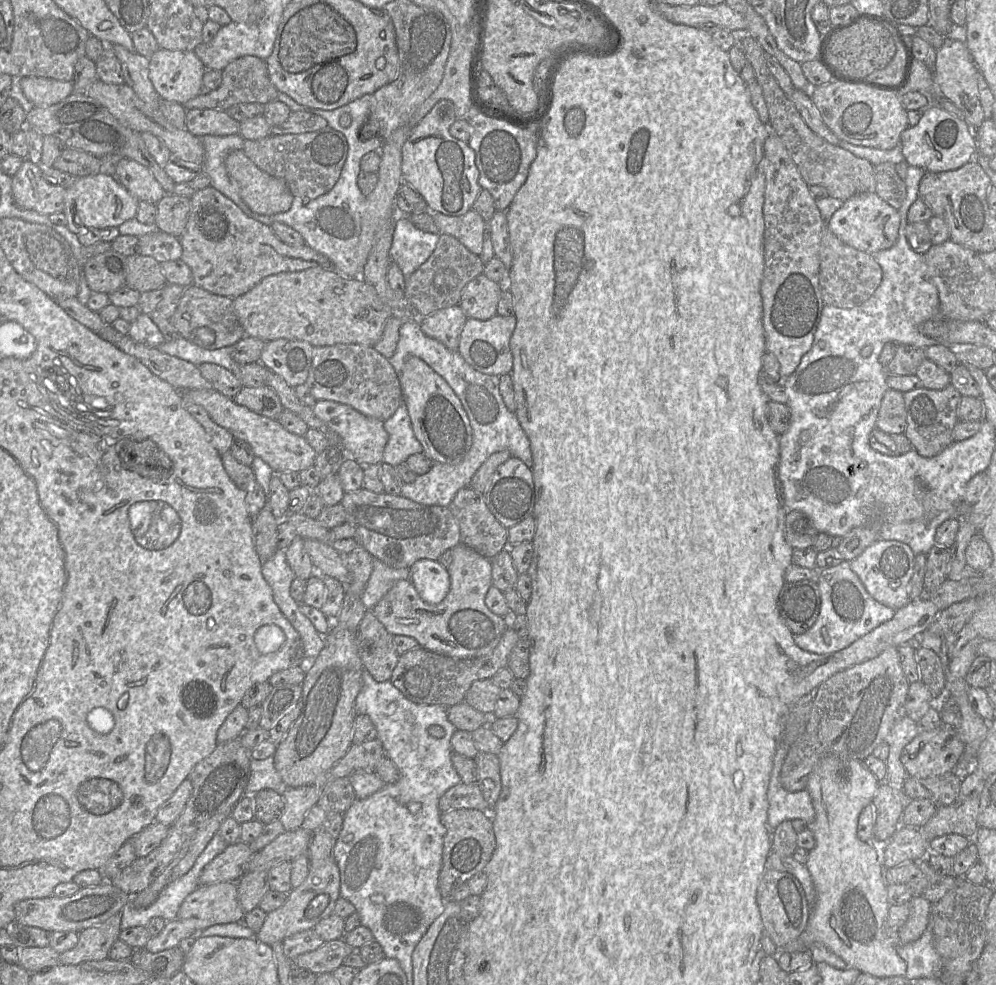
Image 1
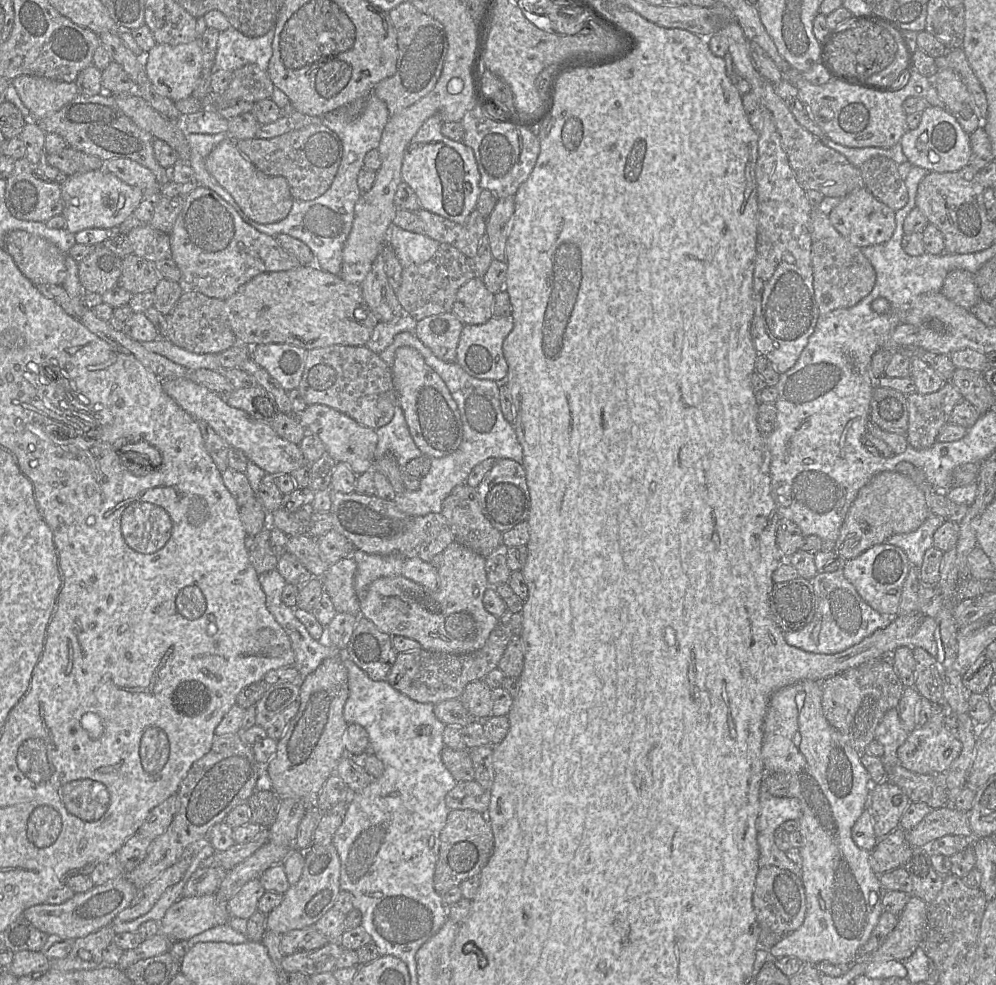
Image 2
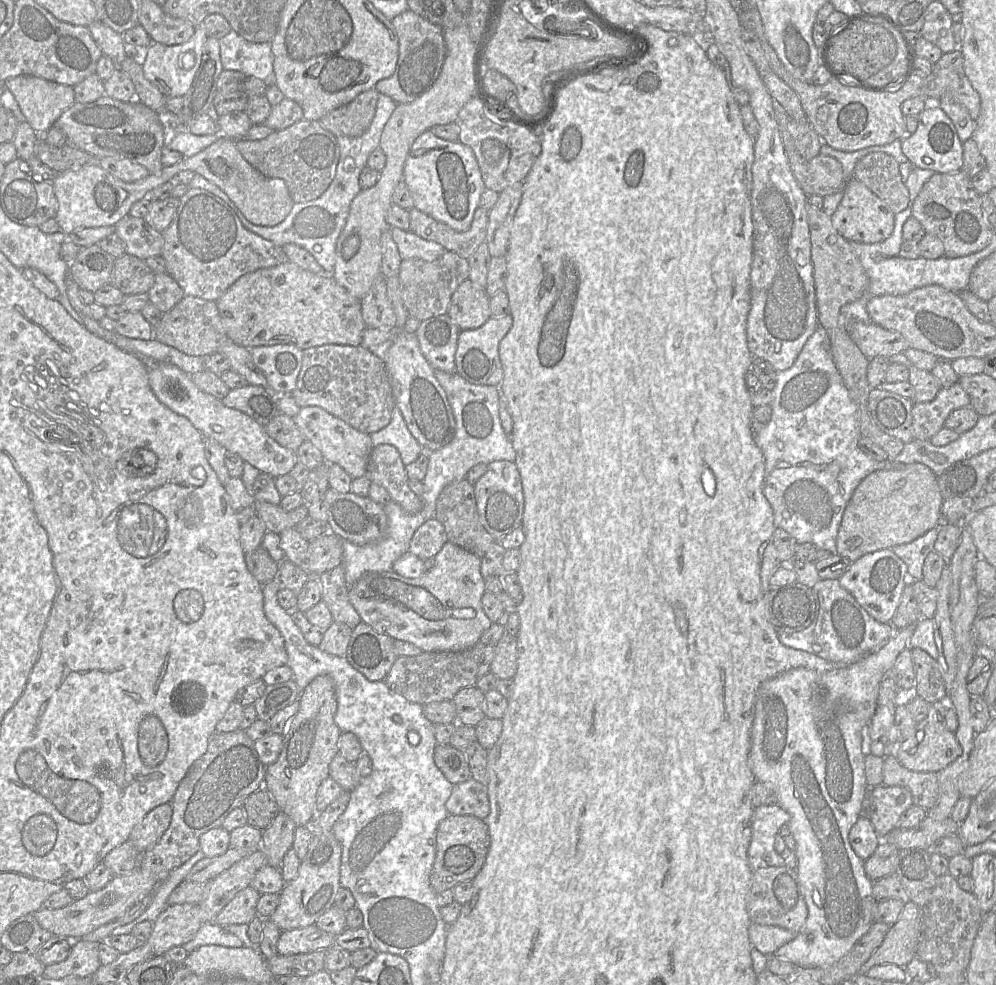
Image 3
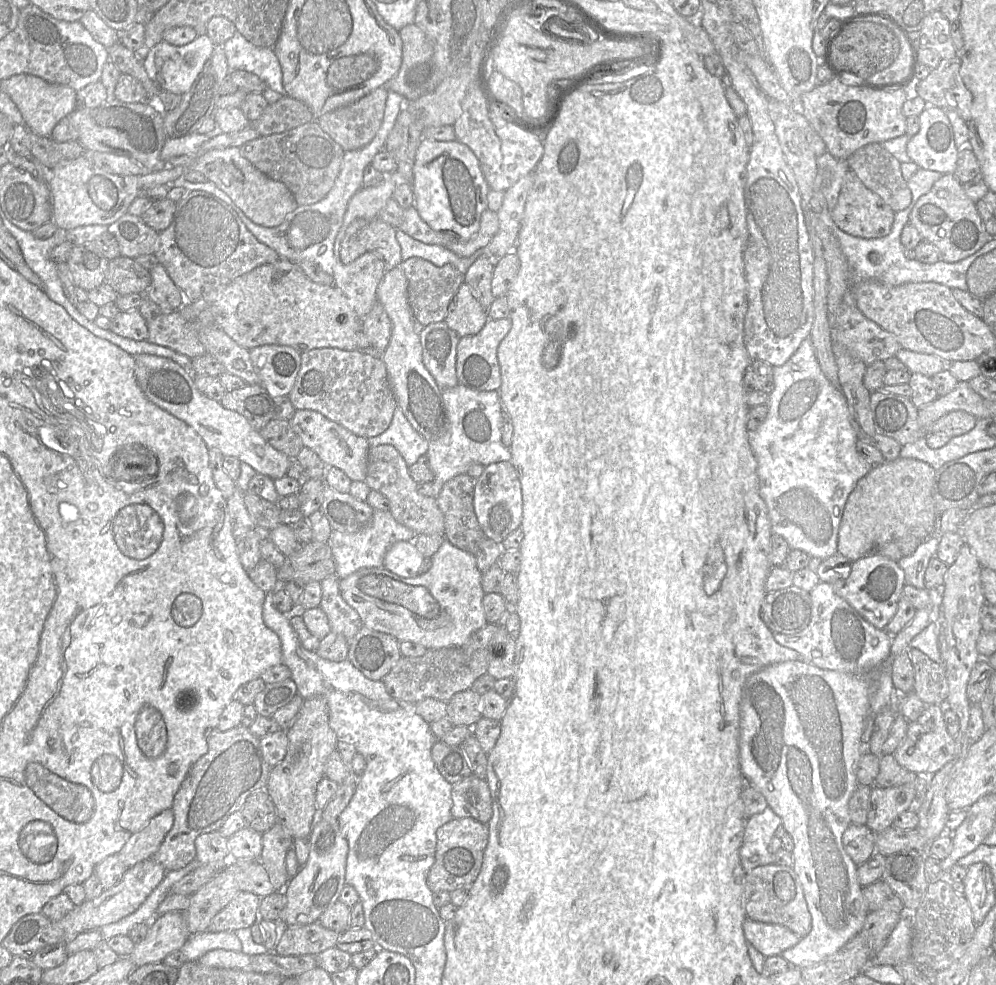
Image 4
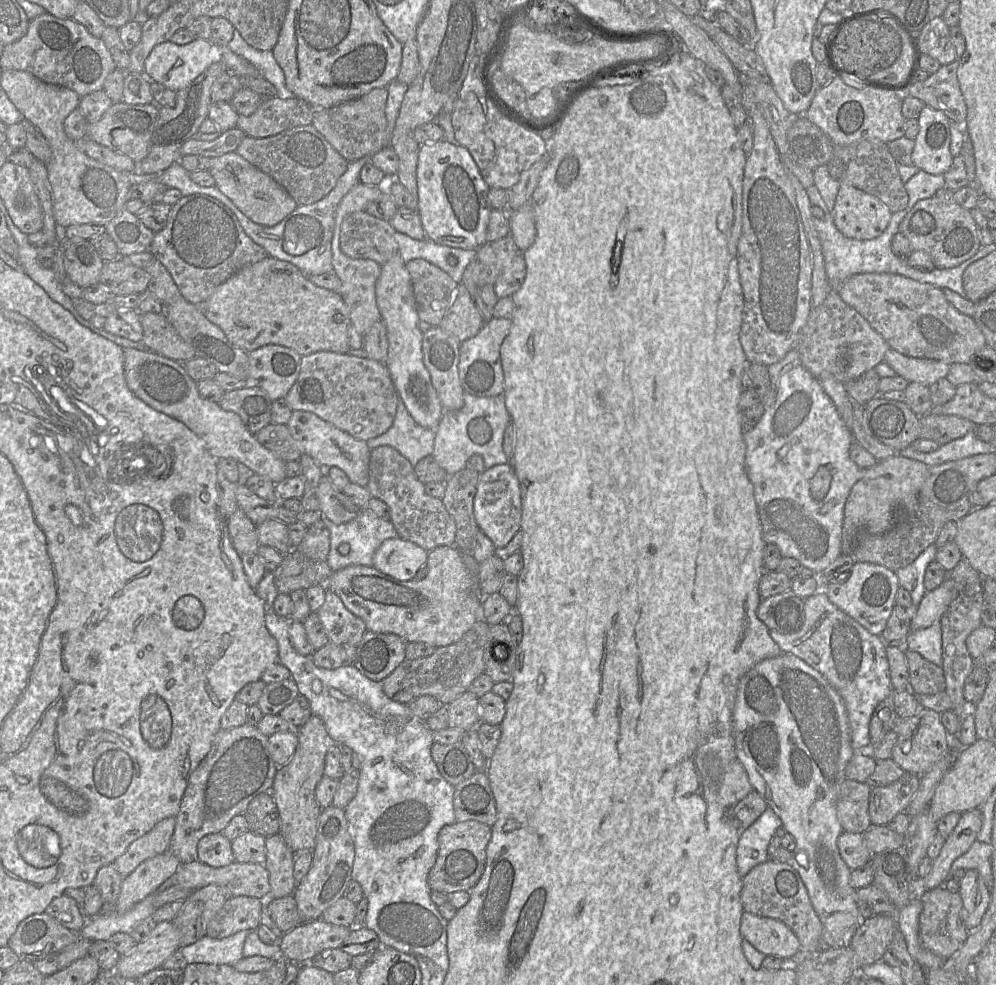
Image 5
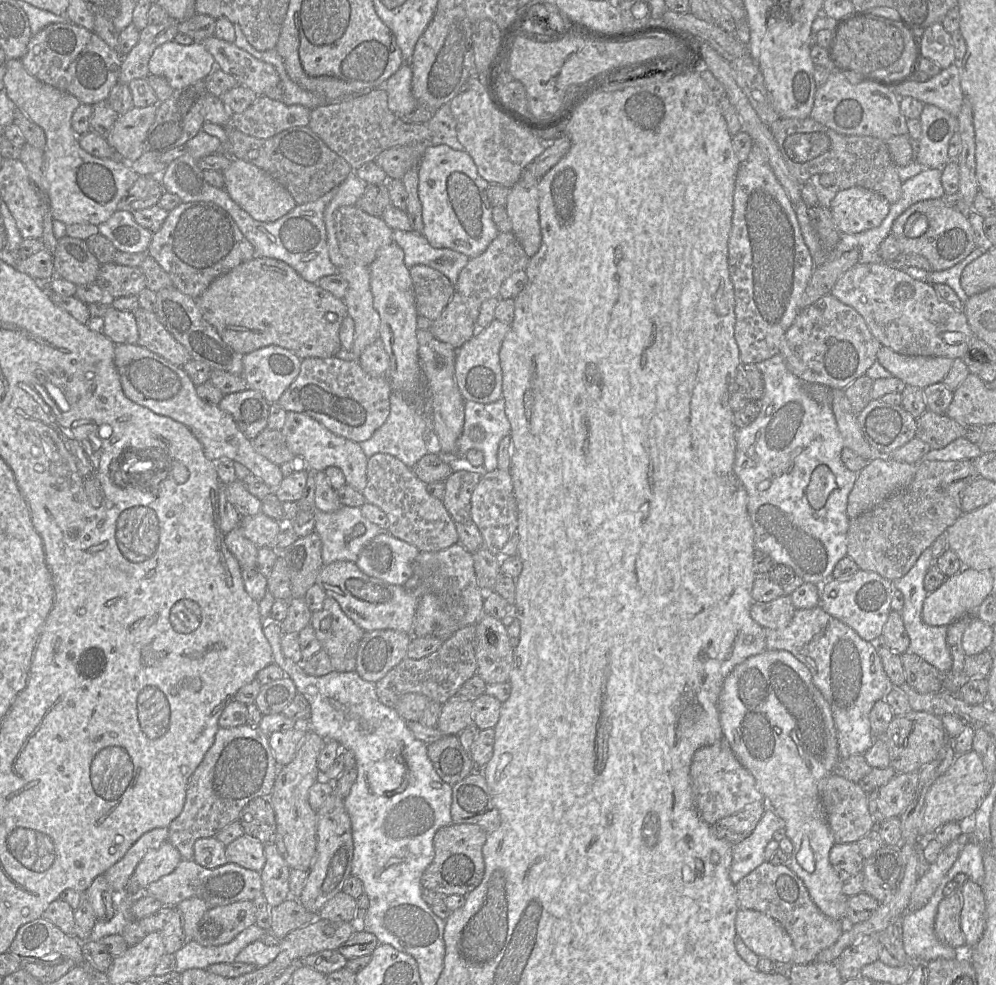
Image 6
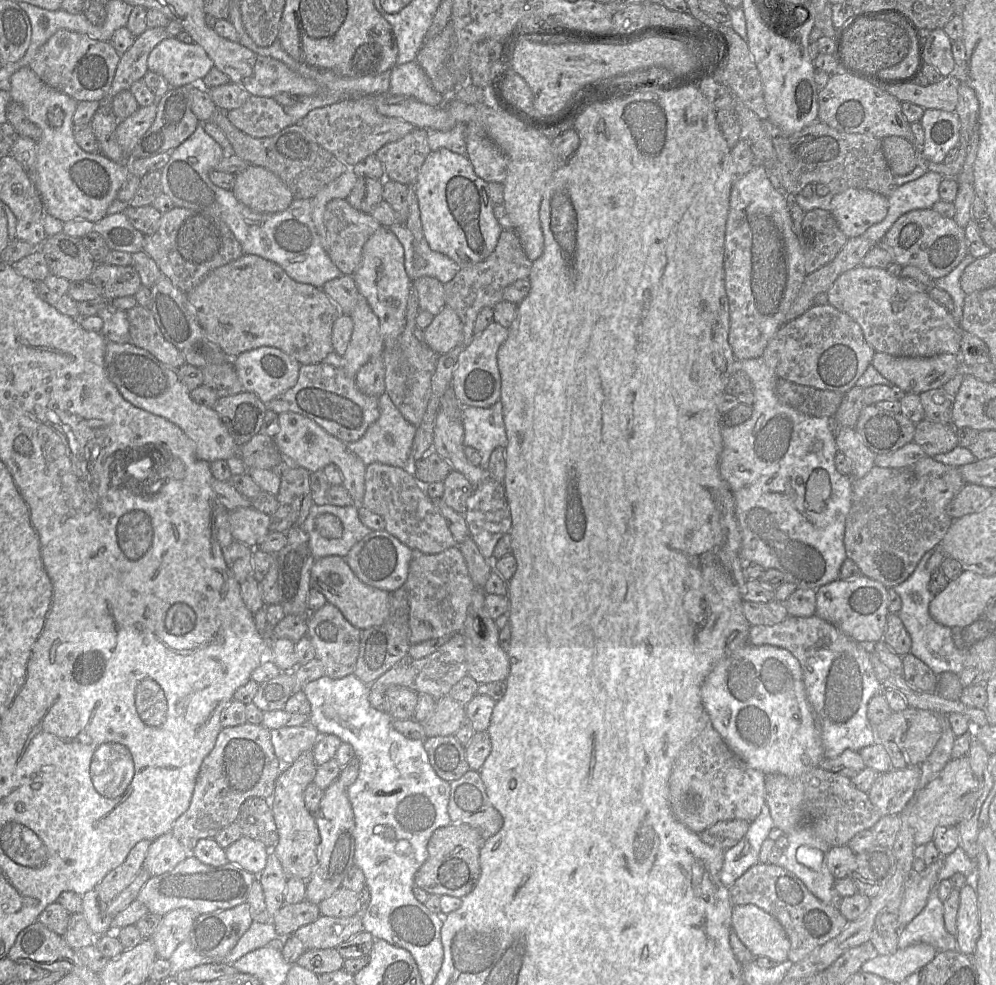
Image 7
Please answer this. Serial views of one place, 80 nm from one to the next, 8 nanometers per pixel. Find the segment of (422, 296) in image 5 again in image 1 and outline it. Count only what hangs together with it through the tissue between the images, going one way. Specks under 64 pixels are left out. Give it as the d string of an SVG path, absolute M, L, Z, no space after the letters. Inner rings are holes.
M439 234L439 240L429 258L405 279L403 309L408 315L425 318L434 312L459 305L461 293L468 282L483 274L484 263L455 237Z

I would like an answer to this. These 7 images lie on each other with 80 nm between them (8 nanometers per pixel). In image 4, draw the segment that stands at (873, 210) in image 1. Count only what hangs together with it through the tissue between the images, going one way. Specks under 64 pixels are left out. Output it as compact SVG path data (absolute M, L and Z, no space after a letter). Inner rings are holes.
M852 171L845 175L838 202L831 212L835 225L848 235L863 239L879 239L892 229L895 212L877 194L869 190Z

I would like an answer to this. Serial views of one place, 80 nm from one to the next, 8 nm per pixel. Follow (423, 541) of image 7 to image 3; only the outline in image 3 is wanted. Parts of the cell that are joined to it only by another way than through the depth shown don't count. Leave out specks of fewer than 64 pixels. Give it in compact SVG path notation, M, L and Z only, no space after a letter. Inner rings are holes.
M389 444L372 449L366 475L371 482L387 490L392 501L406 513L416 514L422 510L423 502L408 485L408 475L398 450Z

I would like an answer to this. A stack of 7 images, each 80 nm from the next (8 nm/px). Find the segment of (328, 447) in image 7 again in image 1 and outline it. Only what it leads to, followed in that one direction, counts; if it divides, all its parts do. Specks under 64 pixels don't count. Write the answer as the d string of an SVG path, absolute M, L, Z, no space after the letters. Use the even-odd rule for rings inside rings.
M318 400L312 407L314 414L338 436L339 445L347 458L354 459L362 466L381 464L384 448L388 442L388 433L384 421L365 416L349 405L329 400Z

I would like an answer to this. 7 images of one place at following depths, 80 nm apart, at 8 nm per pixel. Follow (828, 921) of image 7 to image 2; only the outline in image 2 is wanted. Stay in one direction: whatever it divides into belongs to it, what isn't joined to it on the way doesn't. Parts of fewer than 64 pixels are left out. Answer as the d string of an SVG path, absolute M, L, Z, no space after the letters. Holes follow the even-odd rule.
M767 866L756 875L752 904L761 931L785 937L799 929L806 917L806 896L802 880L791 871Z

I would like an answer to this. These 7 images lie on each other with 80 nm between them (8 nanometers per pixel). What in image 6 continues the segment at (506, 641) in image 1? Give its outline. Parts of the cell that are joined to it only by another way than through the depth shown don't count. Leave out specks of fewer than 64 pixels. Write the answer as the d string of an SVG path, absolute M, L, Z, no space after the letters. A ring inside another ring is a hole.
M475 624L458 629L433 653L420 659L404 658L382 679L375 683L381 703L395 708L398 699L406 693L417 693L444 704L455 696L460 687L477 673L475 656Z

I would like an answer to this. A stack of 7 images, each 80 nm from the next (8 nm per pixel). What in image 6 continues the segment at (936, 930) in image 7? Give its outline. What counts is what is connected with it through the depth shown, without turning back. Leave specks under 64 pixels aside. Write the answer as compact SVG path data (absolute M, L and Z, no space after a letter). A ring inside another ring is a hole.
M938 886L928 903L902 916L903 946L913 963L929 963L938 958L954 959L963 952L941 943L934 930L938 906L945 886Z

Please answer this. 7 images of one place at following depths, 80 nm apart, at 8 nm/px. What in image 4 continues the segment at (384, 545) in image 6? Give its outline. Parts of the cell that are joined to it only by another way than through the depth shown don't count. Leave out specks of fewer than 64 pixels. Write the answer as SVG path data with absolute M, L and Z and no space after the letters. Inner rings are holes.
M398 541L387 550L383 567L398 576L413 578L421 572L424 558L412 541Z

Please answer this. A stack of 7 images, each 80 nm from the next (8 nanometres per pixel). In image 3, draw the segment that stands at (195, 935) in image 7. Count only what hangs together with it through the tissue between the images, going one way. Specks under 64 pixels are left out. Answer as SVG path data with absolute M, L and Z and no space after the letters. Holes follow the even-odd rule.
M251 886L246 887L216 916L215 923L222 927L232 924L249 924L257 916L257 903L261 894Z

